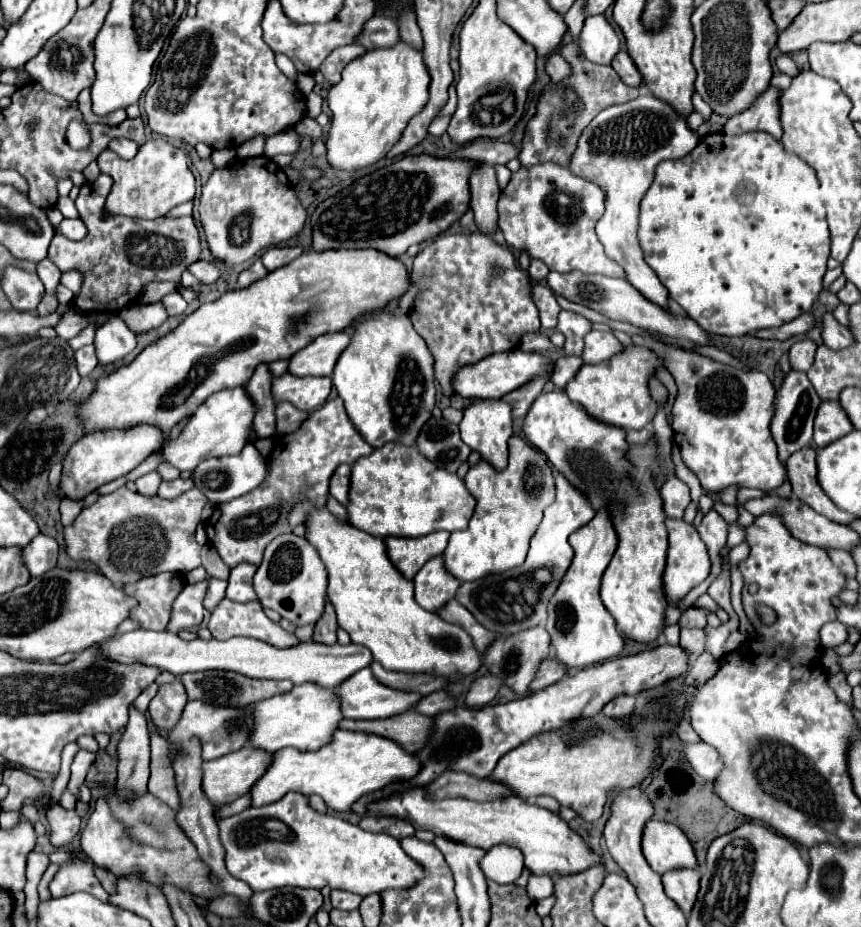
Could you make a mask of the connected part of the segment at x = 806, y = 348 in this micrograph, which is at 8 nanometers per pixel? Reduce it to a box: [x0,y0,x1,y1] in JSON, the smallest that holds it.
[790,339,816,371]

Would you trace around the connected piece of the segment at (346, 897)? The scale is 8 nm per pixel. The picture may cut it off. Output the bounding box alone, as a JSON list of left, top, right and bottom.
[330,889,362,911]

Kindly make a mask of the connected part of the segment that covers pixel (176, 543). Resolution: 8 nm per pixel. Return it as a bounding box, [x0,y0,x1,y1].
[64,487,206,585]

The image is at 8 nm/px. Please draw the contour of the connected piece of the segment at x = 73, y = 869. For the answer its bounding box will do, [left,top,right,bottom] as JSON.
[50,857,108,901]

